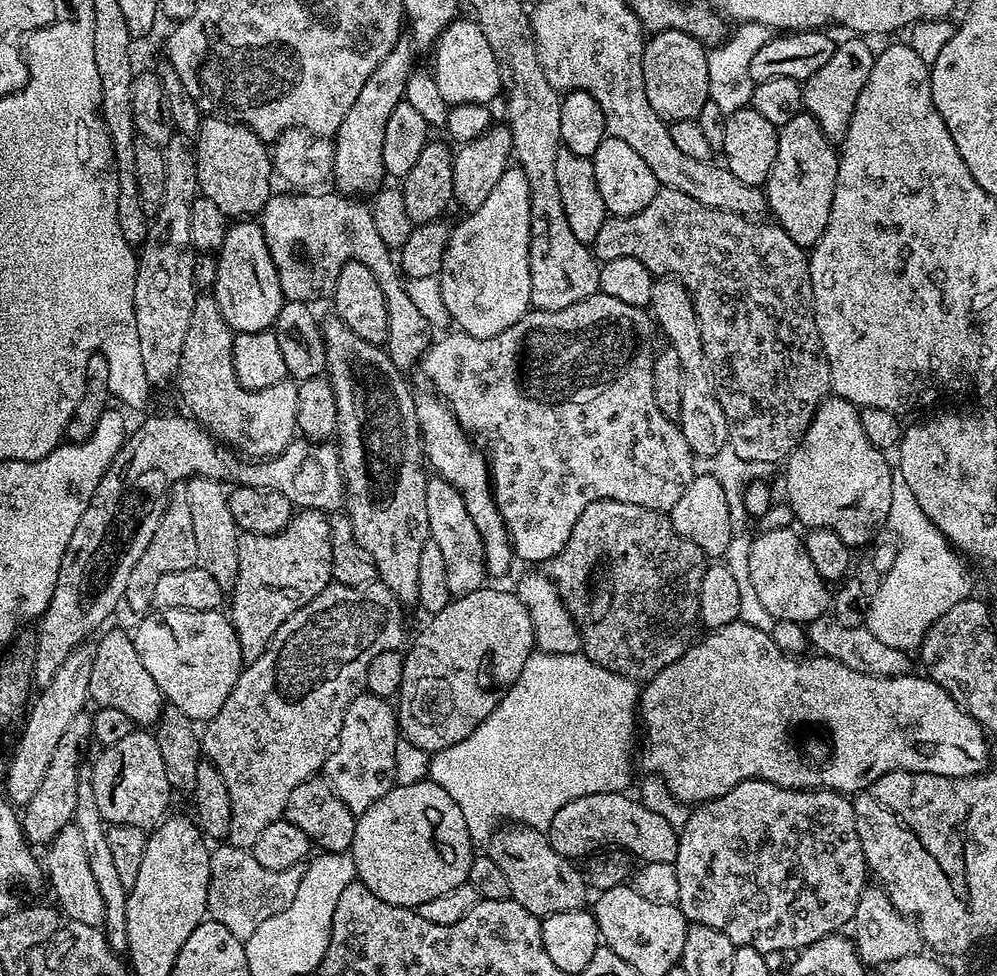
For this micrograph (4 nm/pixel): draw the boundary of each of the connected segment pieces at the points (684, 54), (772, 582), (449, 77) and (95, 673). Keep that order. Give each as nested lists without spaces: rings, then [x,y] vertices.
[[[678,30],[657,32],[647,37],[642,54],[642,78],[646,82],[646,98],[665,122],[695,120],[709,99],[708,53],[705,45],[690,34]]]
[[[795,527],[770,528],[752,540],[750,582],[754,582],[754,594],[758,594],[758,602],[766,606],[773,621],[807,626],[829,611],[830,590],[814,570],[814,562],[810,562],[810,554],[806,554],[804,541],[796,531]]]
[[[464,19],[452,20],[436,40],[434,75],[439,93],[449,106],[464,103],[491,105],[492,99],[495,96],[497,99],[502,92],[498,62],[494,62],[494,50],[490,50],[490,42],[486,42],[486,34],[482,34],[475,19]]]
[[[119,626],[109,627],[99,639],[95,641],[94,670],[90,674],[91,703],[102,708],[114,706],[114,710],[130,714],[133,725],[155,726],[166,701],[158,682],[154,682],[154,678],[150,678],[150,673],[146,671],[146,666],[142,666],[135,639]]]

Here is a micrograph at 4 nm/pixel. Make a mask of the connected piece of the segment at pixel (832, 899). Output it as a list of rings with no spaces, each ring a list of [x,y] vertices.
[[[747,780],[738,782],[726,794],[713,800],[705,800],[703,804],[695,805],[692,812],[684,820],[684,828],[679,829],[678,854],[676,855],[676,873],[678,874],[678,898],[676,904],[682,914],[692,924],[710,926],[737,946],[750,946],[759,952],[780,951],[785,954],[810,946],[822,938],[847,929],[854,918],[854,910],[858,910],[860,896],[864,893],[866,881],[870,873],[868,864],[862,854],[862,842],[856,829],[856,806],[847,795],[831,792],[829,788],[783,788],[774,782],[765,780]]]

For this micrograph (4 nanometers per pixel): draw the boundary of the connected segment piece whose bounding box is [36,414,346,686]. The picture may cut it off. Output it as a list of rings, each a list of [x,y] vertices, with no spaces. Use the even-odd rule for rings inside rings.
[[[187,415],[146,417],[133,432],[131,429],[127,433],[120,452],[112,459],[102,482],[98,482],[98,490],[94,490],[86,514],[78,518],[66,554],[62,554],[54,594],[38,621],[37,685],[48,684],[62,662],[66,662],[70,650],[85,643],[91,632],[99,633],[115,617],[126,581],[146,546],[150,546],[158,522],[162,522],[168,493],[176,484],[184,484],[193,476],[266,486],[286,494],[292,505],[300,510],[331,514],[341,511],[346,504],[344,475],[335,443],[294,438],[277,456],[245,462]]]

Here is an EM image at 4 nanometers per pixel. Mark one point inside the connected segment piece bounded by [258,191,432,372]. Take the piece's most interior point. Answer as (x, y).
(295, 225)

